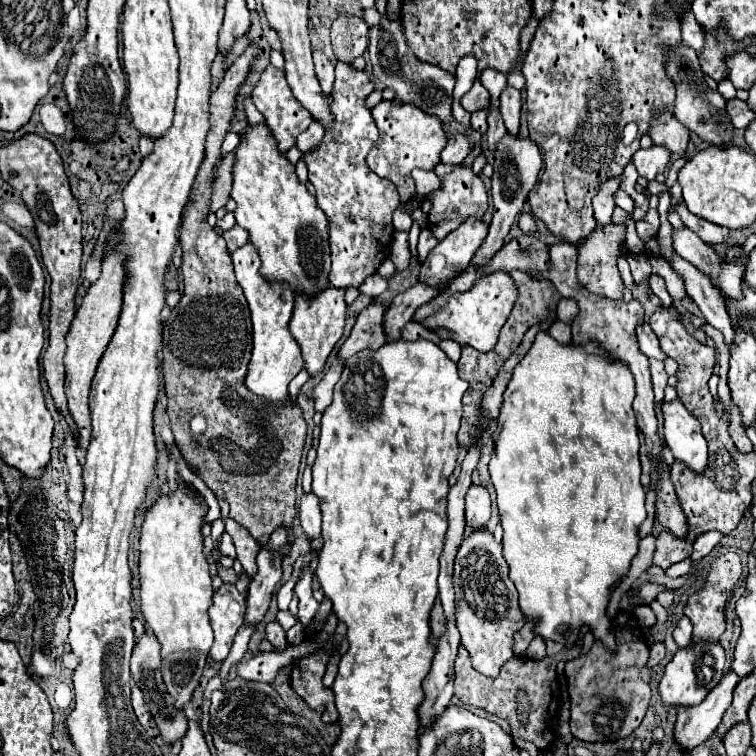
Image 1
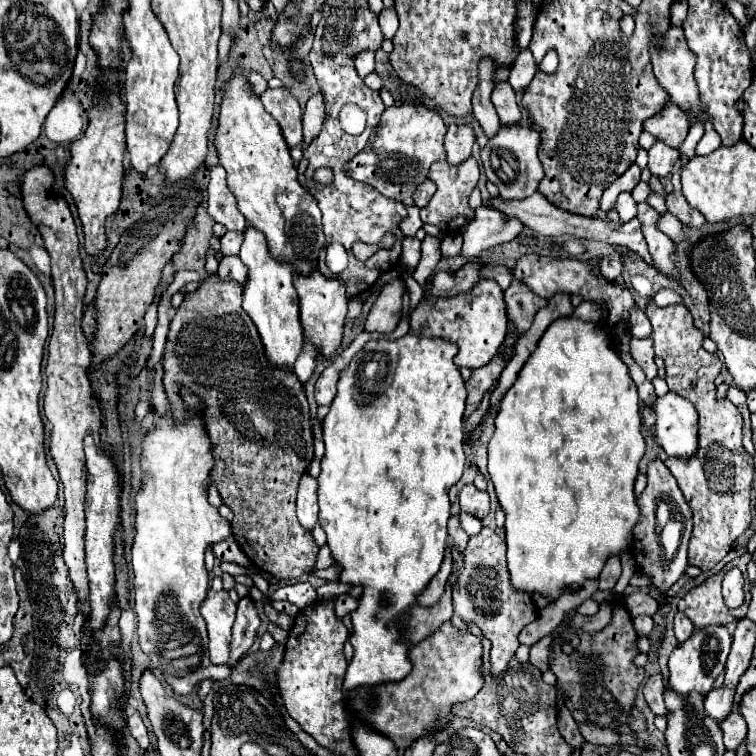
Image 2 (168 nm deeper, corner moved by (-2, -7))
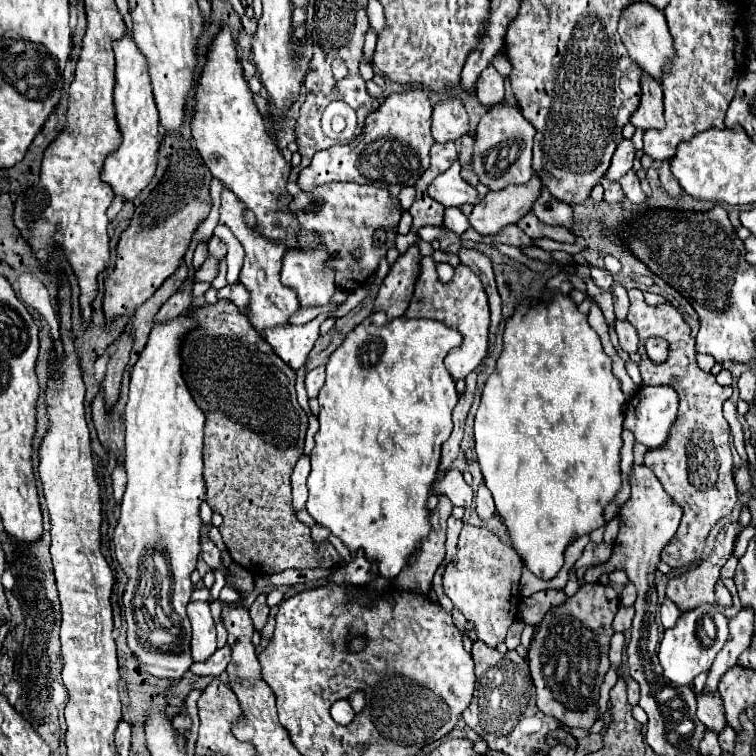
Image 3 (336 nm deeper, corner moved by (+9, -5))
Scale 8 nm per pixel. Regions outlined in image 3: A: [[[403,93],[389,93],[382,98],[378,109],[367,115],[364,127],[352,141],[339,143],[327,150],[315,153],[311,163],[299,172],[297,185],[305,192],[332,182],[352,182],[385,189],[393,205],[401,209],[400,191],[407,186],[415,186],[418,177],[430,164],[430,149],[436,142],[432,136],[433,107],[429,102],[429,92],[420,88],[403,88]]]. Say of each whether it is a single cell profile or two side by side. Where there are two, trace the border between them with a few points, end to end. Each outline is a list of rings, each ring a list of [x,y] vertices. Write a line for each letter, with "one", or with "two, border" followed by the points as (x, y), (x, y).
A: one

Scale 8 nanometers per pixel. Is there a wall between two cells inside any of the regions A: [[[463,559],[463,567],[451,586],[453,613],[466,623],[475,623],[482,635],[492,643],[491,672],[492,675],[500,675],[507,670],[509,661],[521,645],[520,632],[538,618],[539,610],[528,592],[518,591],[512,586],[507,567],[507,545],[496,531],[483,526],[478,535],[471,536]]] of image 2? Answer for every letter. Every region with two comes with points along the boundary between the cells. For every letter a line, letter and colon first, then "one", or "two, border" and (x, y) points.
A: one

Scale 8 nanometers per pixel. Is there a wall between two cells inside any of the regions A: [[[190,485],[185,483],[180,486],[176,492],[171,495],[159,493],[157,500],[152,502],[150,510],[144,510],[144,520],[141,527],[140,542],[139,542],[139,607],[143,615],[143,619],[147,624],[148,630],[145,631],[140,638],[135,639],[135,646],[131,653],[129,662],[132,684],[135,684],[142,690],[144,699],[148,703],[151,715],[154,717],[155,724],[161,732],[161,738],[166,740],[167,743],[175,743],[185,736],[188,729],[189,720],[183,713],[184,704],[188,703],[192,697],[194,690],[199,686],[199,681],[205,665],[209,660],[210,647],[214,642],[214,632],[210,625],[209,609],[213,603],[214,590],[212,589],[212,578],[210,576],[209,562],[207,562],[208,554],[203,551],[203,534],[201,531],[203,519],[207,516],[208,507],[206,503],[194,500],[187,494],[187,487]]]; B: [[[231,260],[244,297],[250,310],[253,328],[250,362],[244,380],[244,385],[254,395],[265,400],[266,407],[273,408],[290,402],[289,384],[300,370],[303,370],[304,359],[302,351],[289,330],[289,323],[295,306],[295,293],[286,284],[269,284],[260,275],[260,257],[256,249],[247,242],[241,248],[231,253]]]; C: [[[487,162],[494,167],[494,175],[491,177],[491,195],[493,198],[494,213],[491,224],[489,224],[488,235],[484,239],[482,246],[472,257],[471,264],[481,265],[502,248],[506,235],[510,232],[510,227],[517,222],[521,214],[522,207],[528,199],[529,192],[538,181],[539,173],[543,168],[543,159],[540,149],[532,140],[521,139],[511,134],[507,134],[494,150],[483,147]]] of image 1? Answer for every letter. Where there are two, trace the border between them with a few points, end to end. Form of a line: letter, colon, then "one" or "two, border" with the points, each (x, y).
A: two, border (148, 630), (160, 646), (160, 669), (165, 688), (172, 699), (173, 706), (181, 711)
B: one
C: one

